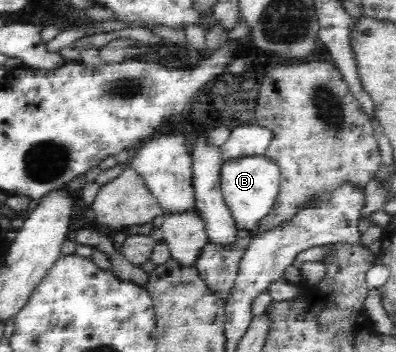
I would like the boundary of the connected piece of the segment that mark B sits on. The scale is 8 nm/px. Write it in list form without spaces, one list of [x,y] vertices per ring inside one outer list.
[[[266,156],[242,157],[221,165],[221,190],[224,201],[234,218],[236,228],[242,232],[254,233],[272,209],[281,182],[280,168]]]

